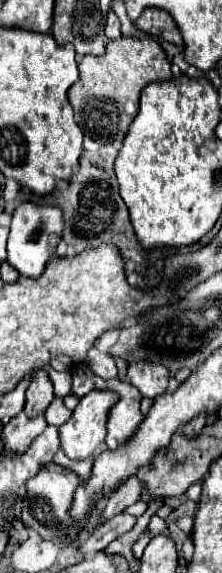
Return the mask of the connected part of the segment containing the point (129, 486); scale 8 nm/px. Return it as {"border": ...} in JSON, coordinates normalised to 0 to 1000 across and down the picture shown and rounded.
{"border":[[[581,834],[581,841],[572,841],[545,855],[518,855],[518,859],[491,866],[491,873],[482,873],[473,887],[464,887],[464,897],[455,897],[455,901],[464,901],[464,911],[482,911],[482,908],[509,904],[518,897],[554,894],[572,883],[608,880],[608,876],[626,873],[635,855],[644,855],[644,845],[635,845],[617,834]]]}

